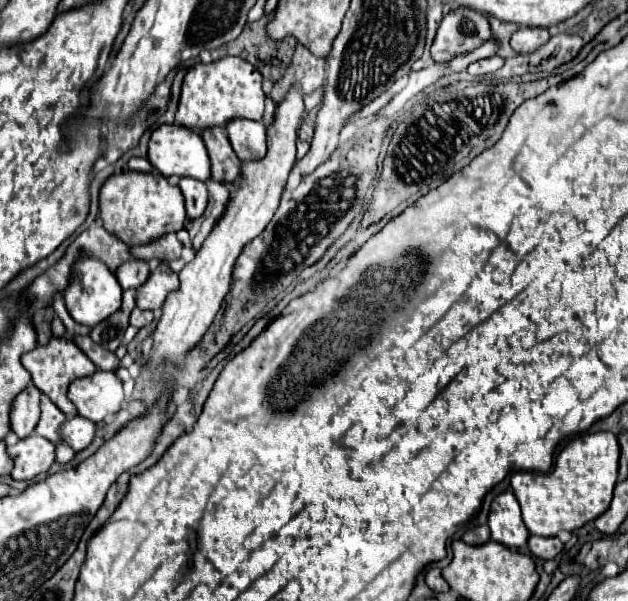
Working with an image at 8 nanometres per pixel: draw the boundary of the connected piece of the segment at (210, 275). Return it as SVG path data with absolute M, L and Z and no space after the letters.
M292 85L284 99L278 103L274 111L274 121L268 127L268 153L258 161L242 161L240 167L240 183L238 189L230 193L230 199L212 227L210 235L204 239L202 247L196 251L194 259L180 271L180 289L170 293L164 303L164 313L156 325L156 331L150 335L152 345L144 355L144 365L156 367L170 359L172 363L180 363L188 351L200 343L204 333L208 331L214 315L220 309L224 295L230 289L232 267L248 241L258 237L266 225L270 223L274 211L278 209L280 195L286 187L288 173L296 161L296 139L298 127L304 117L304 99L300 93L300 85Z

